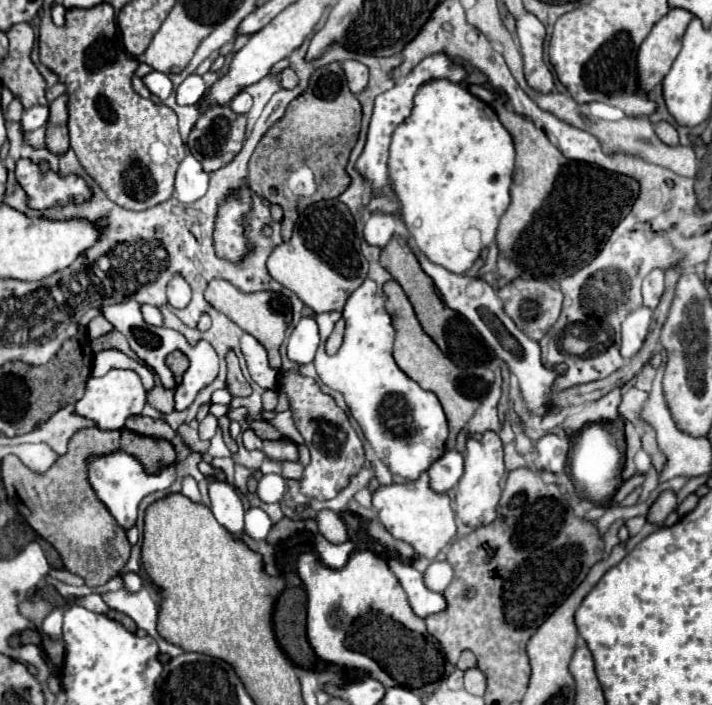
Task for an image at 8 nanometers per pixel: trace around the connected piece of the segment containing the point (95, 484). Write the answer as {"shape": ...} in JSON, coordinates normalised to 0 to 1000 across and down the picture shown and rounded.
{"shape":[[[162,637],[162,640],[147,643],[147,645],[125,648],[122,651],[122,668],[125,668],[125,685],[128,685],[131,696],[136,699],[139,711],[150,719],[150,725],[164,736],[164,742],[173,750],[178,750],[178,748],[184,748],[184,742],[190,742],[192,716],[204,702],[237,694],[249,682],[246,660],[226,657],[221,671],[206,671],[201,657],[173,637]]]}

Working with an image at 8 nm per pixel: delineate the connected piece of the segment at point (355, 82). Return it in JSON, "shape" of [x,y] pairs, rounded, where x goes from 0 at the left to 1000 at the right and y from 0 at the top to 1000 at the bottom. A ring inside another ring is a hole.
{"shape":[[[482,87],[479,89],[485,106],[487,106],[487,118],[490,118],[490,126],[496,132],[504,132],[510,129],[510,123],[515,123],[515,115],[518,115],[518,101],[510,89],[504,87]]]}

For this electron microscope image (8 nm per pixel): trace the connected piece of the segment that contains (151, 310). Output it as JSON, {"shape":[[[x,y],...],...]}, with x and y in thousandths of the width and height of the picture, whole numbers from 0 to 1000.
{"shape":[[[198,433],[198,444],[201,444],[204,458],[209,458],[209,461],[229,461],[229,447],[226,447],[226,441],[221,435]]]}

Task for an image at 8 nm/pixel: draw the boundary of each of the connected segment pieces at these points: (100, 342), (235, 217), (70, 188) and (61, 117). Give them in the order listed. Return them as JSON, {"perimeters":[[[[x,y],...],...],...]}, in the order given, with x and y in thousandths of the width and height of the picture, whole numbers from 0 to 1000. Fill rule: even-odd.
{"perimeters":[[[[159,467],[159,472],[150,472],[150,475],[142,475],[142,478],[131,481],[131,484],[128,484],[128,495],[131,495],[133,501],[136,501],[136,498],[145,498],[145,495],[167,495],[167,498],[173,498],[176,504],[192,509],[192,504],[190,504],[187,495],[181,492],[176,475],[167,472],[167,470],[162,470],[162,467]]],[[[338,271],[308,296],[302,319],[302,353],[308,365],[336,370],[350,356],[344,325],[338,319],[338,308],[347,302],[350,288],[350,274]]],[[[27,226],[21,234],[21,251],[38,274],[38,291],[44,296],[69,296],[94,288],[122,288],[131,279],[131,268],[122,257],[105,245],[86,251],[77,243],[58,243],[55,231],[44,226]]],[[[94,135],[80,138],[69,149],[69,172],[66,172],[66,189],[63,203],[72,217],[86,220],[97,211],[97,191],[94,191]]]]}

